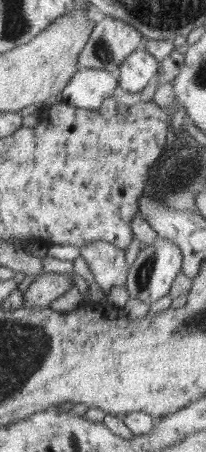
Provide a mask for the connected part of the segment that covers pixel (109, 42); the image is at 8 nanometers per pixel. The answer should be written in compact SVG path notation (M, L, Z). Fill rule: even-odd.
M105 16L96 22L87 44L78 58L78 66L116 73L142 42L142 34L134 26L117 18Z

